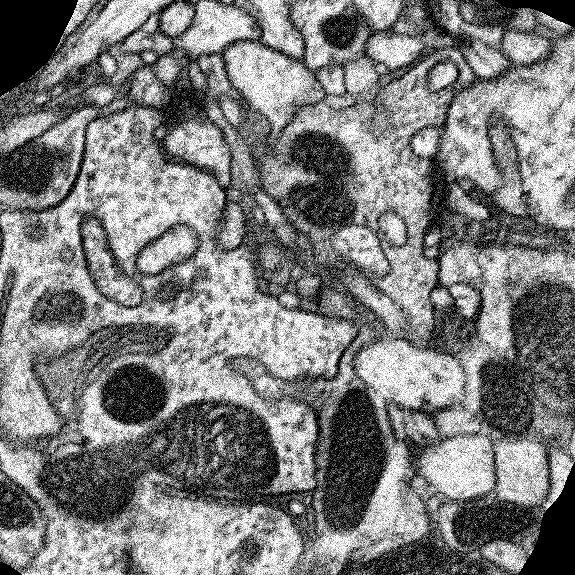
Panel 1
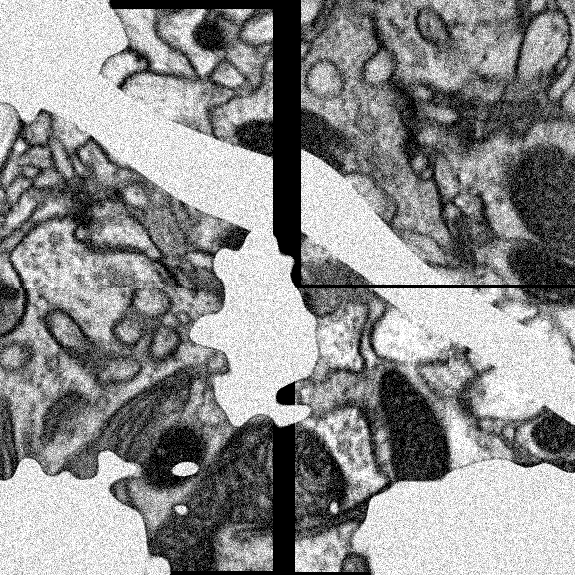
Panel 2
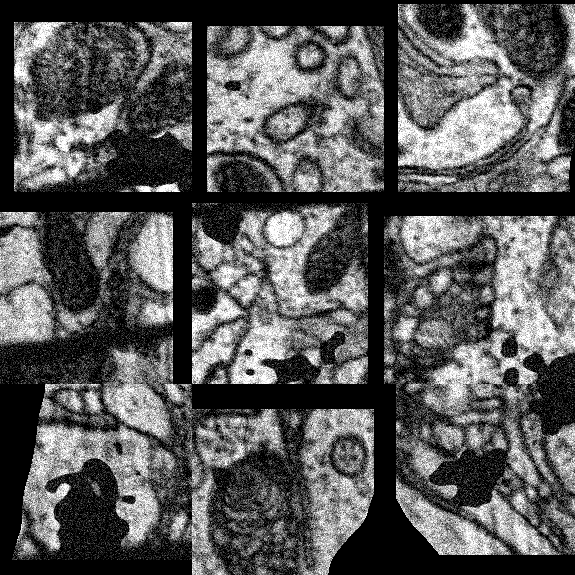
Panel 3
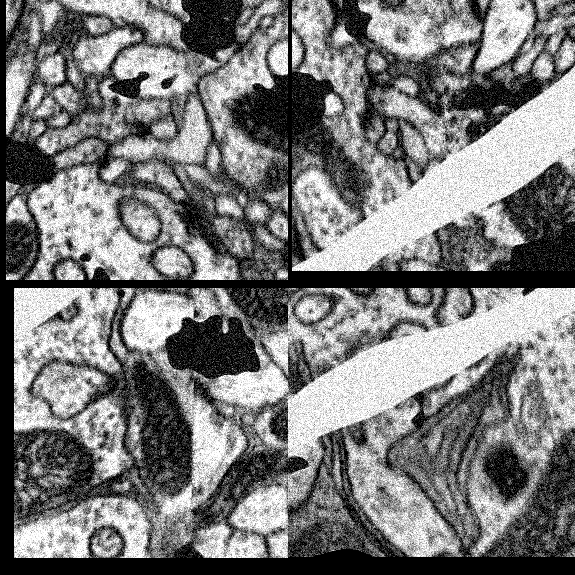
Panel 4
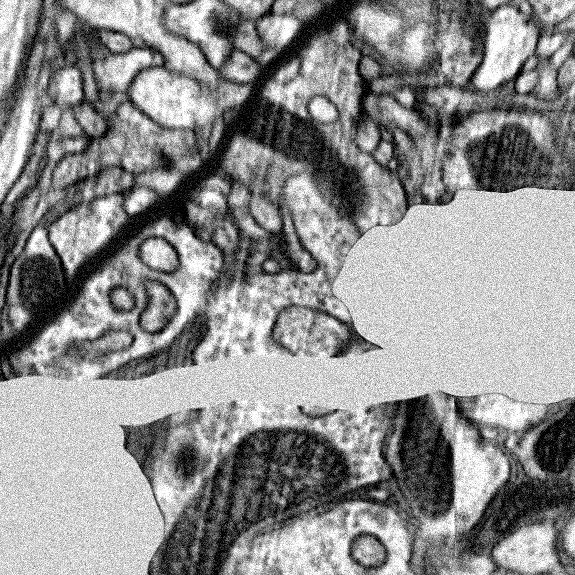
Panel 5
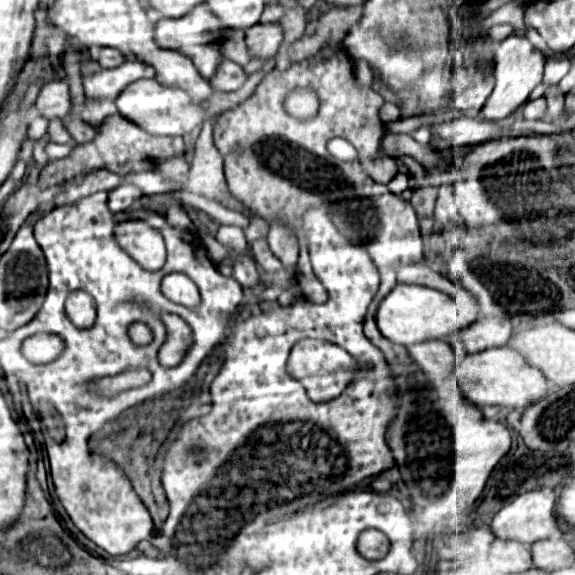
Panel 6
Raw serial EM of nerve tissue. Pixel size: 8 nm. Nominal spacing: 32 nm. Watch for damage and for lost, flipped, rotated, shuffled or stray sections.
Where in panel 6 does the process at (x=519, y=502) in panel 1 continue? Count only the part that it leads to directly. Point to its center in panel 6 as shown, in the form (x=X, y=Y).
(x=560, y=354)

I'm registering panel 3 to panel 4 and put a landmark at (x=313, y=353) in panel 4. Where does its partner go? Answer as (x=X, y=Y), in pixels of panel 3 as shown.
(x=355, y=185)

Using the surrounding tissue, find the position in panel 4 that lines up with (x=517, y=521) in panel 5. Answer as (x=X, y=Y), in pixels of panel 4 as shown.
(x=251, y=485)

